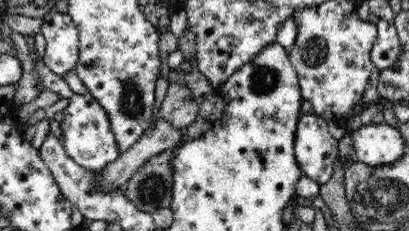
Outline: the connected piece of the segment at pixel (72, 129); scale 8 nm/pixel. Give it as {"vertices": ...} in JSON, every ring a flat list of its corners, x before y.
{"vertices":[[42,59,36,60,34,68,40,75,40,81,42,81,45,89,57,93,59,99,69,99,69,104,62,110,63,119,59,122,61,133,59,141,63,144,67,156,84,167,85,171,99,172,106,165,115,161,120,156,119,150,117,150,117,142,109,125,107,112,103,110,103,107,91,94,81,95,73,92,61,76,53,73]]}

